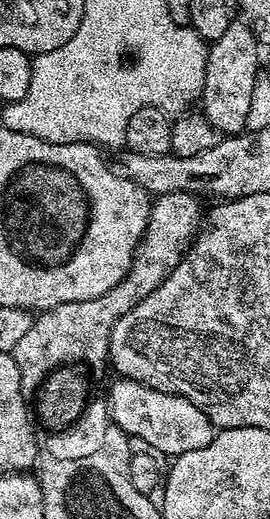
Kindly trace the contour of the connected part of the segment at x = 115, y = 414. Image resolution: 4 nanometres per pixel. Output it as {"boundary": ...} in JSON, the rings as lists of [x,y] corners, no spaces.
{"boundary":[[[116,378],[106,393],[108,409],[114,422],[130,438],[136,436],[145,440],[149,449],[157,453],[165,452],[168,458],[175,458],[186,454],[190,450],[202,450],[216,437],[217,429],[212,419],[204,413],[194,402],[169,392],[160,392],[157,388],[149,388],[147,384],[140,384],[136,380]]]}

